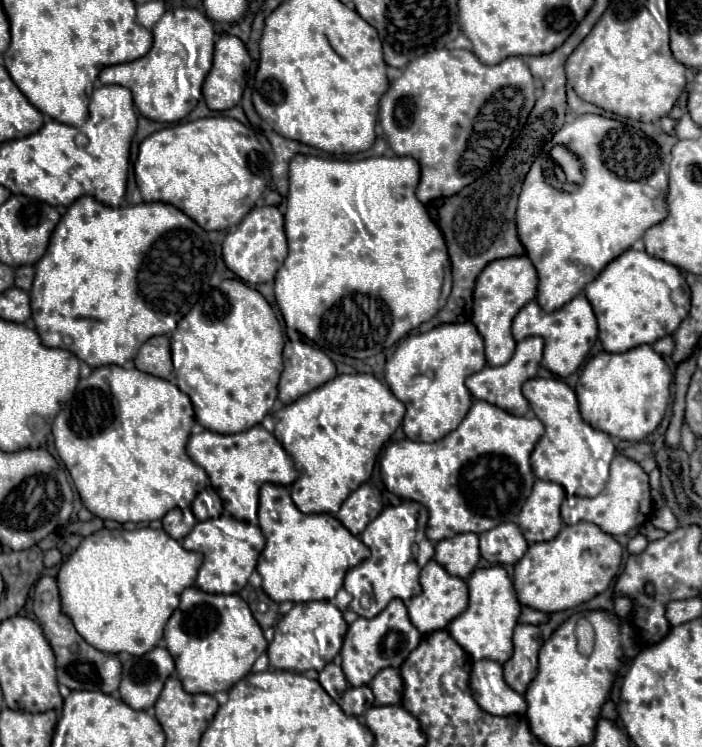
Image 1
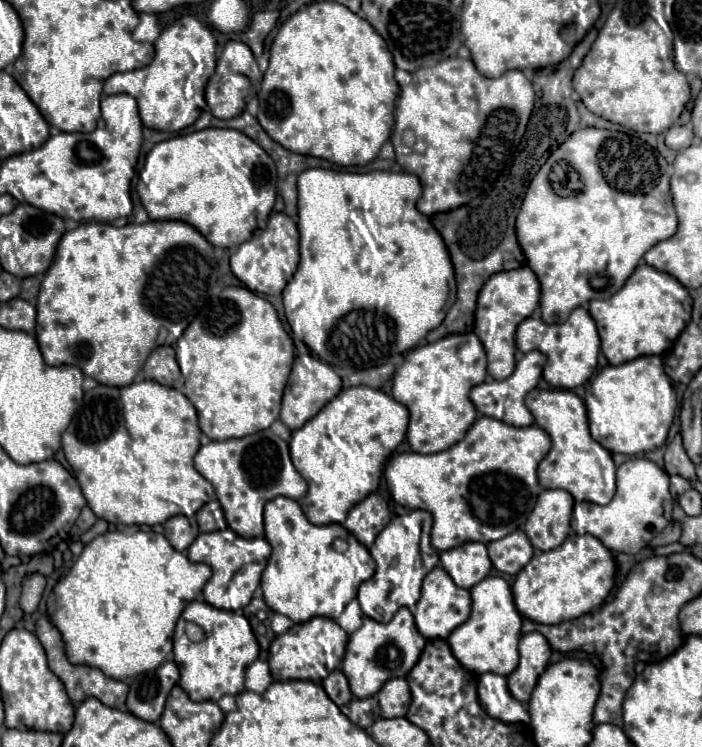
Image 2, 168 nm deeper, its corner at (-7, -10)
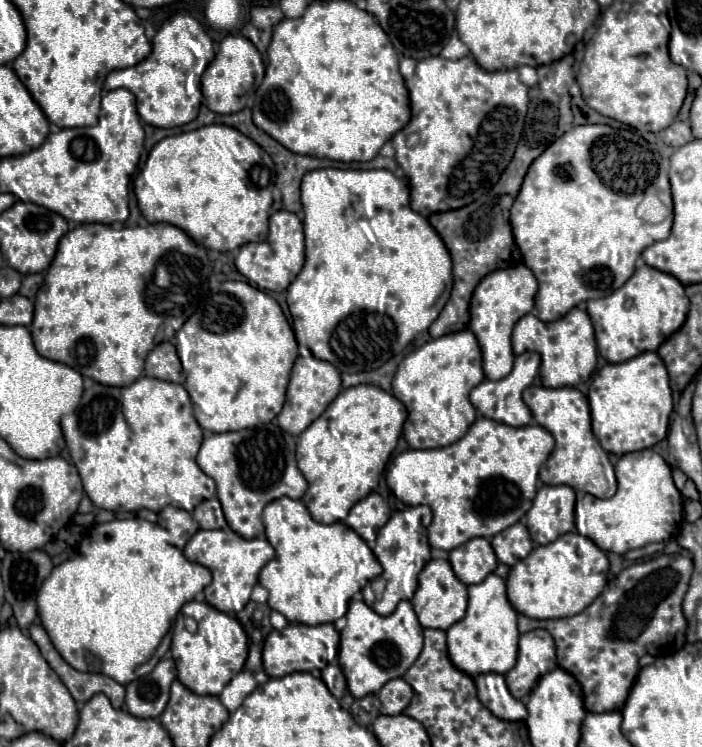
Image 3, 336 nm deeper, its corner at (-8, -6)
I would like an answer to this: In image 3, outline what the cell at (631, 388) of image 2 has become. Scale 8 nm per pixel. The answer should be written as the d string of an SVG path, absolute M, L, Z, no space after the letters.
M640 353L624 363L604 365L592 379L588 389L592 431L602 449L614 455L624 455L648 449L660 443L668 433L668 421L674 407L672 389L664 361L652 353Z

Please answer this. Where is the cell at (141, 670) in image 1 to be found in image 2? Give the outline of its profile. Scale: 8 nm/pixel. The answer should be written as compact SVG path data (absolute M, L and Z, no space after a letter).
M165 661L151 673L137 675L129 685L127 709L143 721L157 721L163 713L165 699L175 687L177 679L179 669L173 661Z

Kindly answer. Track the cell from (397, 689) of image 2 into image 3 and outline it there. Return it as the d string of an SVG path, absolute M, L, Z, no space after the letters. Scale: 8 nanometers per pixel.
M398 677L398 679L390 679L380 689L378 695L382 701L382 713L384 715L400 715L408 707L414 691L402 677Z

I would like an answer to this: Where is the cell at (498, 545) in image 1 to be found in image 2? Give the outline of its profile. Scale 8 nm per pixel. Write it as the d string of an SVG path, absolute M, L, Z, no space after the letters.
M513 531L511 535L491 541L487 545L489 549L489 559L493 567L501 573L515 575L519 569L523 569L531 557L533 557L533 547L523 531Z

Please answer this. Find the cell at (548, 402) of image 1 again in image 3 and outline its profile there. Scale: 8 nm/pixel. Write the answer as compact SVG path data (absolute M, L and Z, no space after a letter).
M532 385L524 391L524 401L530 407L536 423L548 429L556 439L554 451L540 469L540 481L546 485L568 485L576 491L584 491L600 499L612 497L616 493L614 465L592 433L586 395L574 387L548 389Z

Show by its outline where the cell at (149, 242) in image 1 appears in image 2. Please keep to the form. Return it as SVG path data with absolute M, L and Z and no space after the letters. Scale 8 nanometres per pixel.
M85 221L63 235L55 261L41 281L35 331L43 361L55 367L73 365L101 385L125 387L157 347L159 329L167 327L167 343L179 339L209 301L215 279L217 261L213 247L187 223L149 221L145 225L125 225L119 229L111 223Z

